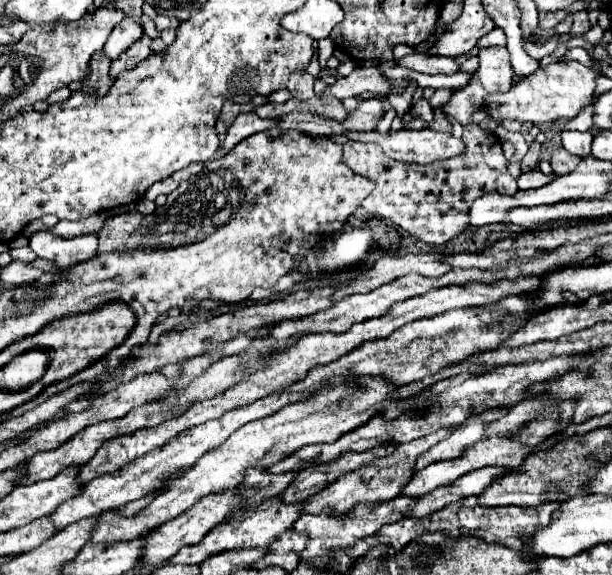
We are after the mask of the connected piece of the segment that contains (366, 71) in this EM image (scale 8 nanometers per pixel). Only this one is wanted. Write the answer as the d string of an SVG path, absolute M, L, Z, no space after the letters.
M357 66L349 76L337 78L337 82L333 86L327 86L321 94L317 94L317 98L333 96L333 98L343 100L347 96L357 96L357 94L363 94L363 92L387 96L391 90L393 88L391 88L389 80L377 68Z

